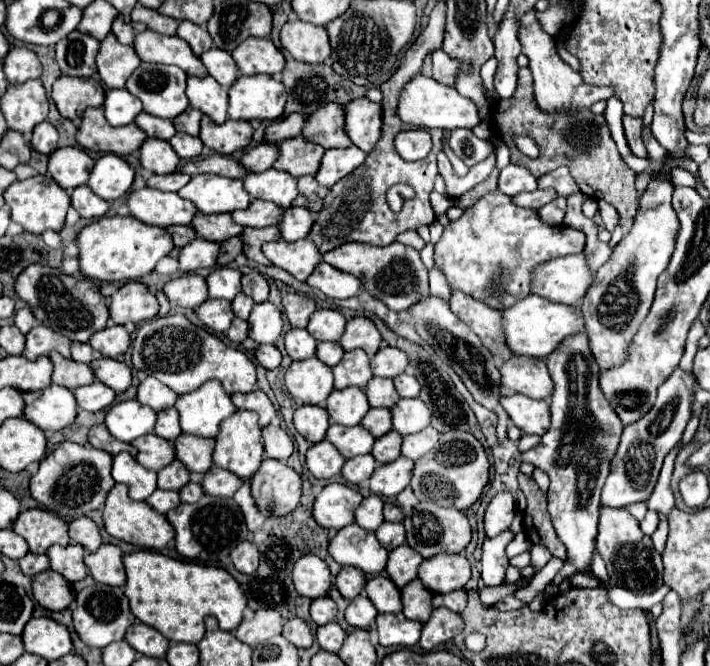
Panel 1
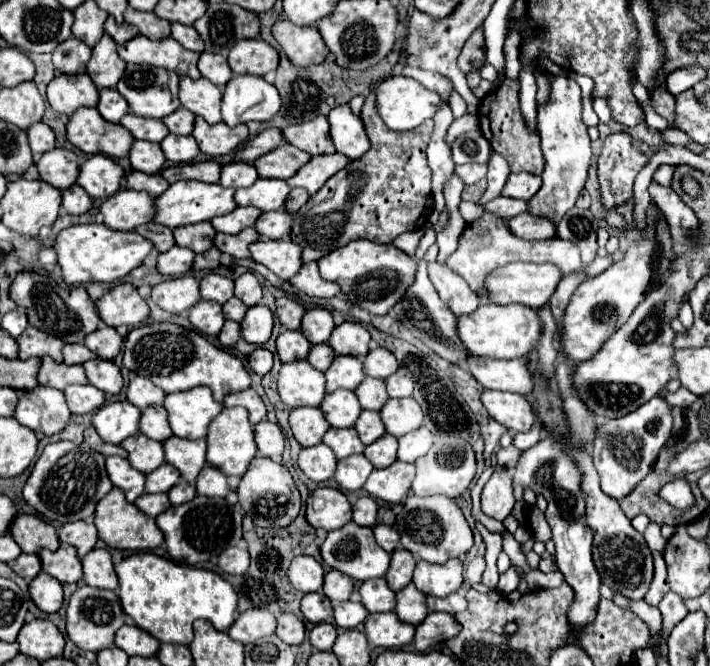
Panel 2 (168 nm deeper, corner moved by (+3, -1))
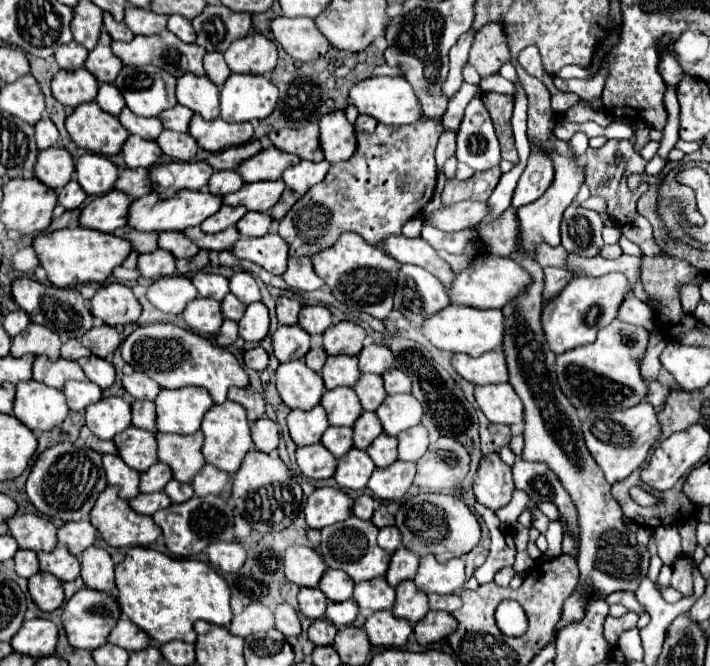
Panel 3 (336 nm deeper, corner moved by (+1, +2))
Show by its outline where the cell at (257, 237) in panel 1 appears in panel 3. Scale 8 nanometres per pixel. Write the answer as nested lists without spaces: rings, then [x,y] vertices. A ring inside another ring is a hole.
[[[234,226],[222,230],[220,234],[206,234],[200,228],[190,228],[190,230],[184,230],[182,234],[186,238],[190,238],[192,242],[196,242],[202,250],[216,250],[216,252],[230,250],[230,246],[234,246],[234,242],[240,238],[240,234]]]

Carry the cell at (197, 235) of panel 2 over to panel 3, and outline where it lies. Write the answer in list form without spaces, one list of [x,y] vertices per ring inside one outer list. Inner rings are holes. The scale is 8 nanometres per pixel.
[[[162,232],[158,234],[158,248],[168,250],[174,258],[192,258],[200,250],[192,240],[180,232]]]

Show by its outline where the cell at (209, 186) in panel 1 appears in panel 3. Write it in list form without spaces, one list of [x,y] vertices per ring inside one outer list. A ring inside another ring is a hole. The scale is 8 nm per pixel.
[[[184,190],[182,194],[176,194],[170,198],[170,202],[158,202],[158,196],[154,192],[134,200],[128,210],[128,226],[140,232],[166,232],[166,230],[186,230],[192,226],[200,226],[208,216],[216,214],[216,210],[222,206],[220,196]]]

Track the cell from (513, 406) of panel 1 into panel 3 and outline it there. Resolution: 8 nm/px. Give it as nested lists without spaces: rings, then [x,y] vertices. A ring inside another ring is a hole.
[[[510,384],[476,386],[474,398],[490,422],[522,424],[522,402]]]

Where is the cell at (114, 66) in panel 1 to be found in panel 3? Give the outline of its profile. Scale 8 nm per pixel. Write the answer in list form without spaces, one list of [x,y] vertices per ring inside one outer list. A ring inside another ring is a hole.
[[[102,30],[100,34],[100,40],[96,44],[96,48],[88,54],[84,66],[88,72],[92,72],[96,76],[96,80],[102,84],[102,82],[114,82],[114,78],[118,76],[118,72],[122,70],[122,62],[120,58],[116,58],[110,50],[110,34],[106,34]]]

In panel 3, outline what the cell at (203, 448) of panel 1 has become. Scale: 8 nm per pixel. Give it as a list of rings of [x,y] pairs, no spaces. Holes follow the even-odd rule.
[[[202,432],[188,436],[182,434],[156,434],[158,460],[168,464],[178,482],[192,482],[194,474],[206,464],[202,458]]]

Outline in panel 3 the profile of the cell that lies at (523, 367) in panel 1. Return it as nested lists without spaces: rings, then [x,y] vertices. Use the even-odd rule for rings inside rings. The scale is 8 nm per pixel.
[[[488,350],[482,356],[474,358],[468,354],[454,354],[450,360],[452,368],[472,384],[498,384],[508,382],[506,358],[502,350]]]

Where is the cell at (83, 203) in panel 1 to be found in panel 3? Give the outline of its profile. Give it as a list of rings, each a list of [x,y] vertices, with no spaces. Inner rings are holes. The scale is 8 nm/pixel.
[[[70,180],[64,188],[58,190],[58,204],[64,206],[66,210],[72,210],[72,208],[78,208],[86,198],[86,192],[78,186],[76,180]]]

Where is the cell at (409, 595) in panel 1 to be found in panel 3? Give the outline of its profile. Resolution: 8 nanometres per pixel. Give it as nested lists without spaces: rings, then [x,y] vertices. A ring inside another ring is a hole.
[[[404,580],[396,586],[396,602],[392,606],[392,614],[396,618],[406,618],[406,616],[426,616],[428,612],[428,602],[426,594],[416,588],[412,580]]]

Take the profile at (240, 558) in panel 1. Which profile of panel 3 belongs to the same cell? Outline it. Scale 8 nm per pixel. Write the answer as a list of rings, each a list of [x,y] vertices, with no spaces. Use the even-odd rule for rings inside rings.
[[[212,542],[206,554],[220,572],[238,572],[246,560],[246,550],[240,542]]]

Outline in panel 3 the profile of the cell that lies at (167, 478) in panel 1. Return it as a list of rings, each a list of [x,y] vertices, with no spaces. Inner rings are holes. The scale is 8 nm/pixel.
[[[156,462],[146,472],[140,474],[140,492],[158,492],[164,490],[166,482],[172,480],[172,470],[164,462]]]

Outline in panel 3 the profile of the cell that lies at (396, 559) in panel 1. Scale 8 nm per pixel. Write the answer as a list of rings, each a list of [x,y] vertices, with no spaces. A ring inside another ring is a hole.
[[[398,548],[392,554],[392,562],[386,572],[386,582],[390,586],[398,586],[398,582],[416,576],[416,570],[418,570],[418,556],[406,548]]]

